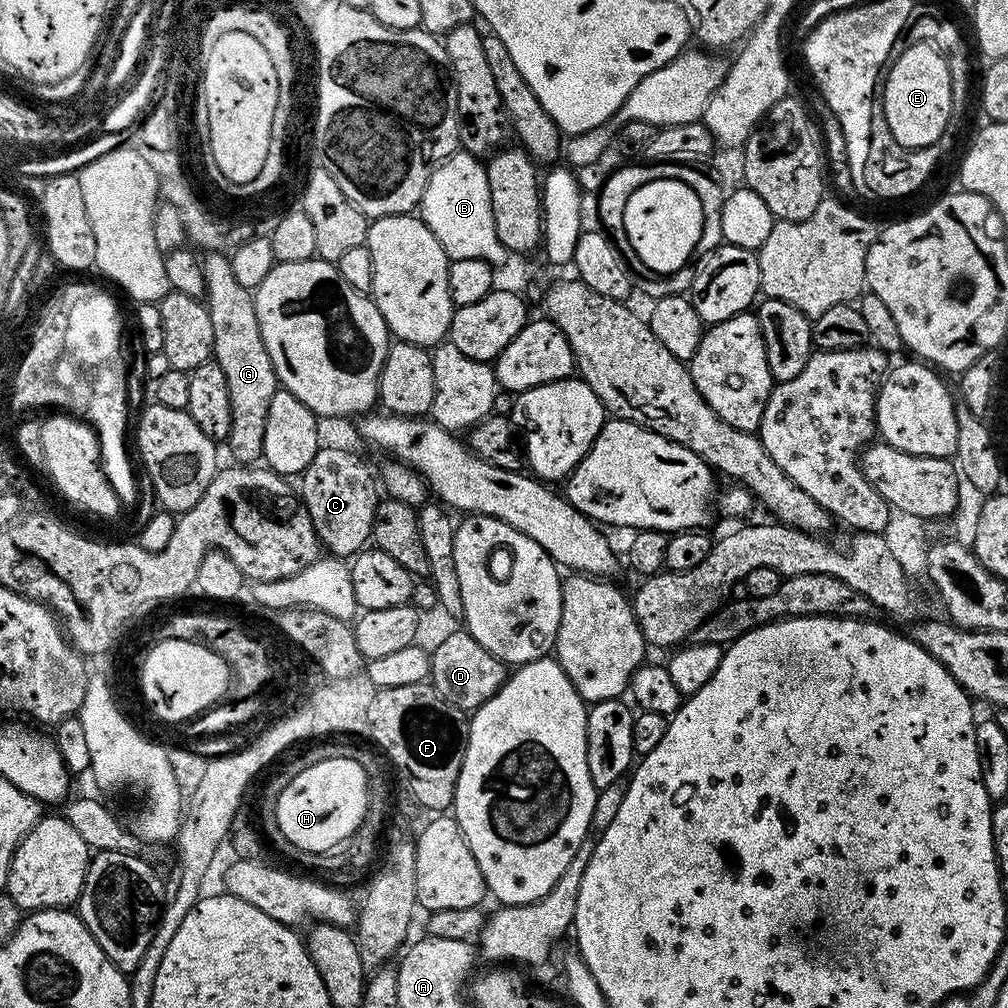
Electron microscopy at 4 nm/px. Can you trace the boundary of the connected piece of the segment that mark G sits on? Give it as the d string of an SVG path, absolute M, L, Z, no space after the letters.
M209 251L202 263L210 326L214 326L212 354L215 364L222 366L222 374L226 374L226 386L230 389L232 421L226 447L236 459L233 461L256 462L264 455L266 414L270 414L270 398L274 398L278 391L274 362L270 362L270 354L266 354L266 342L262 342L262 330L258 330L253 293L242 286L238 278L234 278L231 259L223 251Z

